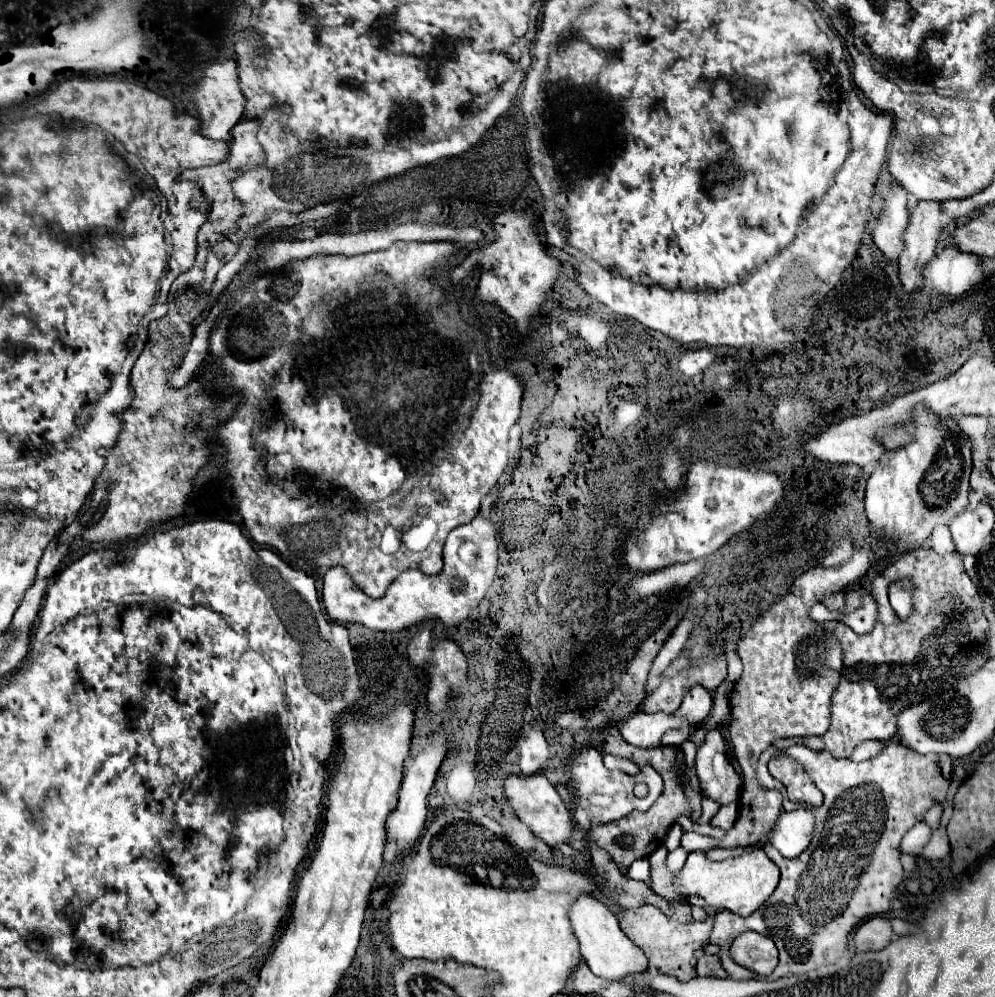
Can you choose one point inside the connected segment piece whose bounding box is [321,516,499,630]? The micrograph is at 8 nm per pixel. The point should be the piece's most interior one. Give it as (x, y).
(470, 554)

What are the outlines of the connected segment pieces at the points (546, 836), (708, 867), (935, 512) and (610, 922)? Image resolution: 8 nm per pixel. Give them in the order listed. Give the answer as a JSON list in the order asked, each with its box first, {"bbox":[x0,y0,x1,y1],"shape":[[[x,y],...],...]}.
[{"bbox":[503,772,573,848],"shape":[[[535,772],[529,776],[521,776],[521,774],[509,774],[503,782],[505,786],[505,794],[509,804],[513,806],[515,814],[531,828],[531,832],[535,836],[539,836],[541,840],[545,840],[551,848],[559,846],[561,842],[569,842],[571,834],[573,834],[573,822],[571,822],[571,810],[567,808],[567,804],[561,800],[561,796],[557,794],[555,786],[545,778],[545,774]]]},{"bbox":[651,846,779,916],"shape":[[[659,846],[651,856],[651,888],[653,892],[657,892],[659,896],[673,900],[673,898],[687,898],[689,904],[693,906],[721,906],[731,910],[737,916],[749,916],[753,914],[775,890],[775,886],[779,884],[779,868],[777,864],[773,864],[773,860],[769,856],[765,856],[761,846],[755,846],[755,850],[751,852],[751,856],[735,856],[735,858],[727,858],[723,862],[713,862],[709,858],[705,858],[705,854],[701,850],[691,852],[683,870],[677,874],[667,872],[665,868],[665,858],[667,858],[667,848]]]},{"bbox":[865,404,973,552],"shape":[[[917,404],[909,416],[911,424],[911,442],[907,446],[891,450],[891,458],[881,458],[875,466],[875,472],[867,480],[867,494],[865,494],[865,510],[871,522],[873,534],[889,536],[897,542],[899,552],[907,552],[919,546],[925,546],[925,540],[931,536],[937,524],[949,522],[963,506],[967,506],[969,494],[969,476],[973,470],[971,460],[971,446],[967,444],[967,436],[961,432],[957,418],[941,420],[935,416],[925,404]]]},{"bbox":[569,894,647,980],"shape":[[[591,894],[577,896],[577,900],[569,908],[569,920],[571,920],[573,932],[579,940],[581,956],[595,976],[601,976],[607,980],[621,980],[627,974],[643,972],[647,968],[645,954],[635,946],[635,942],[631,942],[621,932],[615,914],[595,896],[591,896]]]}]

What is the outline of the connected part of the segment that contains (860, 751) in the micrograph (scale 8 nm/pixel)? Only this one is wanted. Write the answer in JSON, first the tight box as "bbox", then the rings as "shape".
{"bbox":[851,742,883,762],"shape":[[[861,742],[859,746],[855,746],[855,750],[851,752],[851,760],[855,762],[861,762],[861,760],[867,760],[867,758],[873,758],[875,754],[879,754],[883,748],[881,742]]]}

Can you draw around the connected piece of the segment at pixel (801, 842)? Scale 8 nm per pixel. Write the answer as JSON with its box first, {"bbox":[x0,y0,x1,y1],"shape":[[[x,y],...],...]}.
{"bbox":[767,808,815,858],"shape":[[[799,808],[793,812],[781,812],[767,840],[783,856],[797,858],[811,842],[815,830],[815,818],[811,810]]]}

